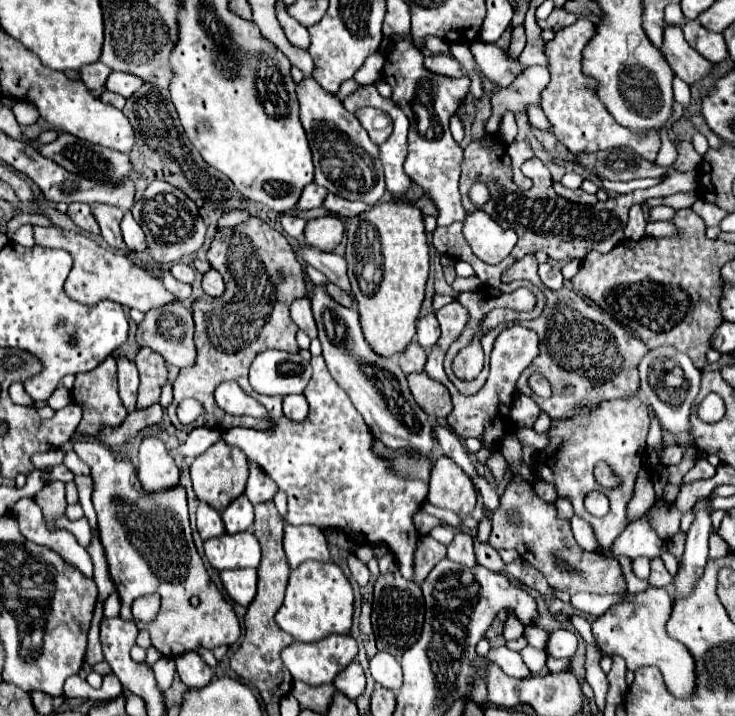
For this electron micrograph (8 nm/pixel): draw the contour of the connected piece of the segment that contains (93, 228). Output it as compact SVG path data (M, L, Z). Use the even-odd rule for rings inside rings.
M70 203L70 205L68 205L68 217L70 217L80 229L90 231L90 233L100 233L98 223L96 223L96 219L94 219L94 215L92 215L90 205L86 205L86 203Z

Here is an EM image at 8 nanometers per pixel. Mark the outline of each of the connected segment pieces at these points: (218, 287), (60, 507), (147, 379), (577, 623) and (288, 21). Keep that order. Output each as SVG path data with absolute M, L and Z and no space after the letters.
M210 269L202 277L202 289L210 297L220 297L224 293L224 281L216 269Z
M54 481L54 483L46 485L42 491L38 491L32 499L42 509L48 529L56 531L54 521L60 519L66 513L66 507L68 507L68 503L64 499L64 483L62 481Z
M142 347L136 355L136 367L140 373L140 387L138 387L138 409L148 407L160 399L160 387L166 383L166 361L162 355L152 351L150 347Z
M572 615L572 617L570 617L570 621L572 621L574 629L576 629L584 639L586 639L586 643L588 643L588 645L594 645L596 649L600 649L600 647L598 647L598 643L596 643L596 639L594 639L592 627L590 627L590 623L588 623L584 617L580 617L580 615Z
M278 3L276 7L278 7L278 21L280 21L282 29L284 29L286 39L288 39L294 47L298 47L298 49L308 49L308 47L310 47L310 35L308 35L308 31L306 31L306 27L300 25L296 19L292 19L292 17L284 11L284 5Z

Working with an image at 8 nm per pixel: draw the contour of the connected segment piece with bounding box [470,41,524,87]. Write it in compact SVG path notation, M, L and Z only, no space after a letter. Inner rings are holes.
M476 41L470 45L470 51L478 63L478 69L498 87L508 87L524 69L518 61L512 61L508 53L496 45Z

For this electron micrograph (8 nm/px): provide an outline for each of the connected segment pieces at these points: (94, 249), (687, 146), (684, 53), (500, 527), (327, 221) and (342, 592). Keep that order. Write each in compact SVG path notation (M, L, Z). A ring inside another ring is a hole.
M34 227L34 239L36 239L36 245L64 249L72 255L74 267L64 283L64 291L70 299L78 301L84 307L94 307L100 301L110 299L110 301L120 303L122 307L138 309L144 313L152 307L162 307L164 303L176 301L176 297L172 297L172 293L168 293L164 289L162 279L152 277L146 271L140 271L124 255L106 251L98 243L94 243L92 239L88 239L84 235L78 235L74 231L64 231L60 227Z
M682 141L678 147L678 159L672 165L676 171L696 171L700 165L702 157L700 153L694 149L694 145L690 141Z
M664 27L664 45L660 51L670 63L670 67L674 67L674 73L688 85L698 83L712 69L712 63L686 43L680 27Z
M526 483L506 485L504 495L500 497L500 507L492 515L492 533L486 543L494 549L518 549L520 557L532 563L546 577L550 587L558 591L566 591L570 595L580 592L624 595L626 591L626 577L618 559L586 553L576 543L570 531L570 523L556 519L556 507L542 501ZM514 513L520 515L520 523L510 521Z
M316 217L306 223L304 239L310 247L316 247L320 251L334 251L344 235L344 225L336 217Z
M304 561L298 569L290 573L284 603L276 613L276 623L296 641L312 643L332 633L348 633L352 627L352 609L354 593L342 569L330 561Z

